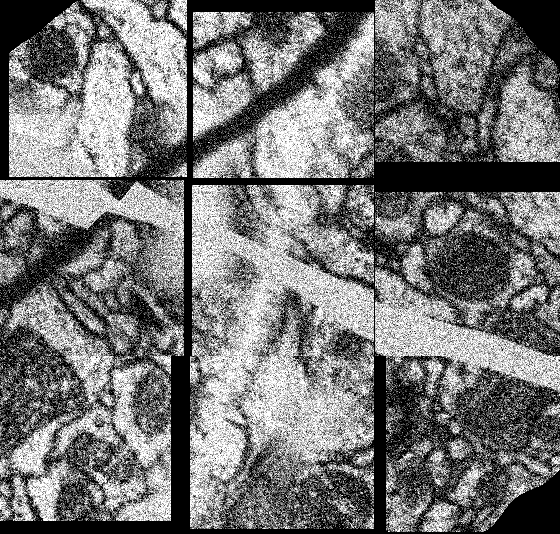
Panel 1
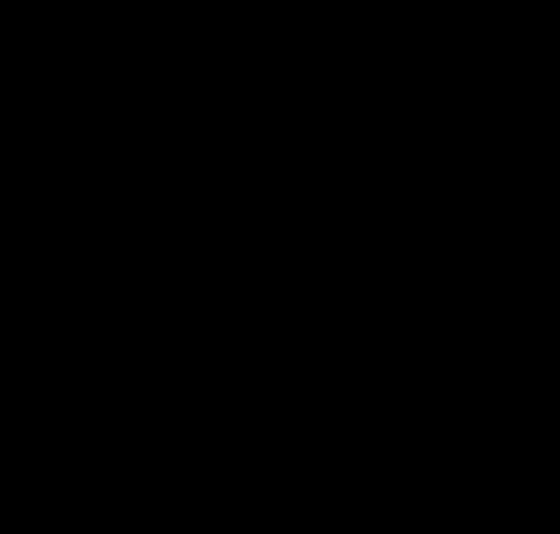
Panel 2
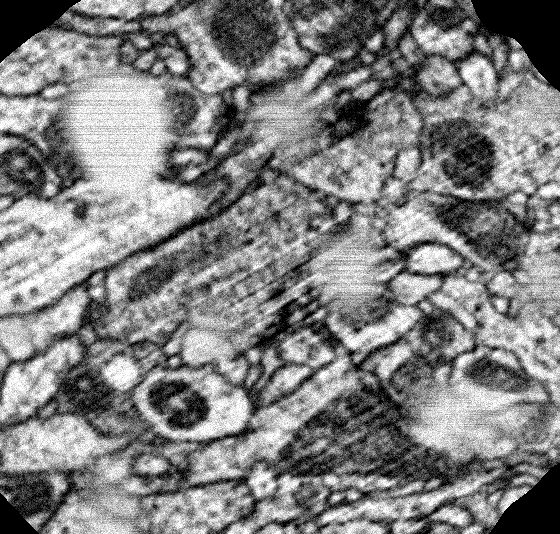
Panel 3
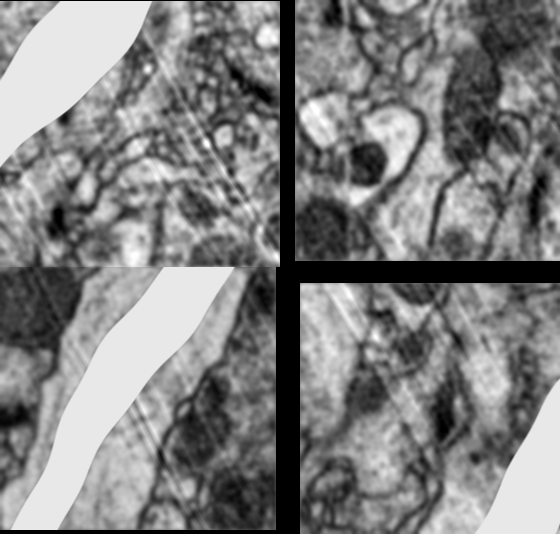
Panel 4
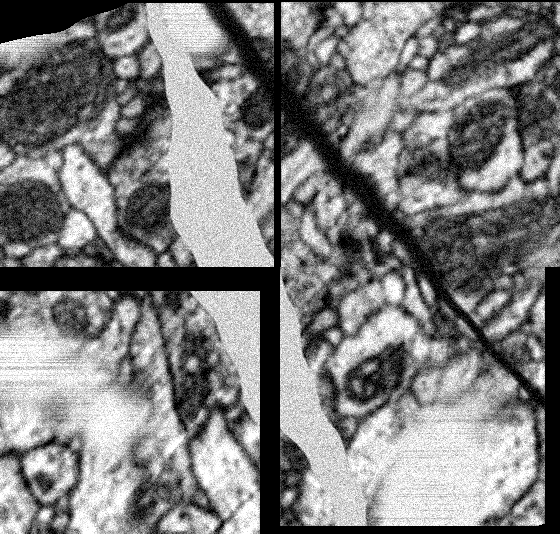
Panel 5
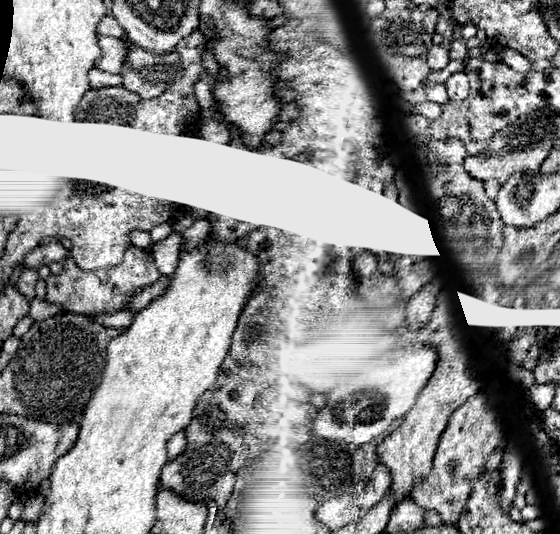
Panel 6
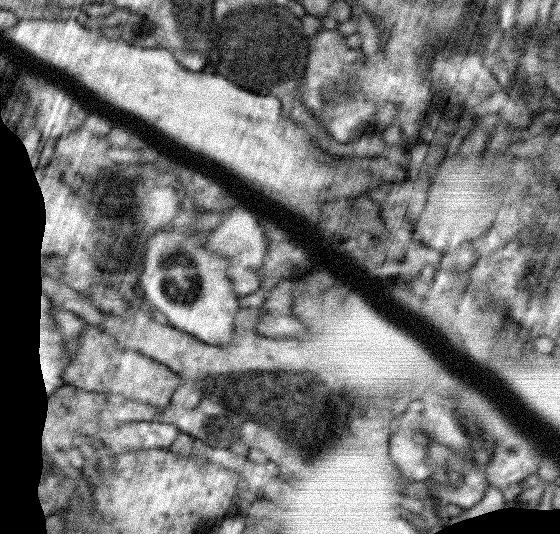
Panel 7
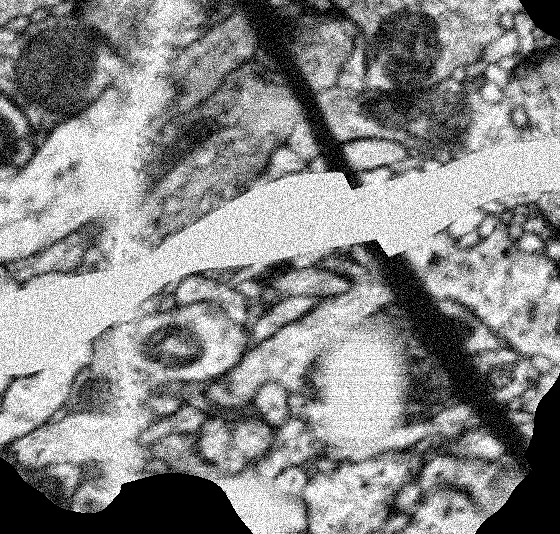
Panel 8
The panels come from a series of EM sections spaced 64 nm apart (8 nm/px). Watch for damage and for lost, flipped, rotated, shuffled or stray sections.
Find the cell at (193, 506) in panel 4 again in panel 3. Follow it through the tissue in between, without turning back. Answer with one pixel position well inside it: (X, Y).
(68, 316)

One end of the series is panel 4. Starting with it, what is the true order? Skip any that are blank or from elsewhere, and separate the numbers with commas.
4, 6, 7, 3, 8, 1, 5

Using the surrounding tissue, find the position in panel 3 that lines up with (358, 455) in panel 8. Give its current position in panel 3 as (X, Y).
(335, 516)

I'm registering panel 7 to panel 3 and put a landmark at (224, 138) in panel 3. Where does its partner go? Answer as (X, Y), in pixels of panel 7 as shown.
(355, 144)

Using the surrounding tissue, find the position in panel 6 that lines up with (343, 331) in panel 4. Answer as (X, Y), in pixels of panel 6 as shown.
(79, 53)

